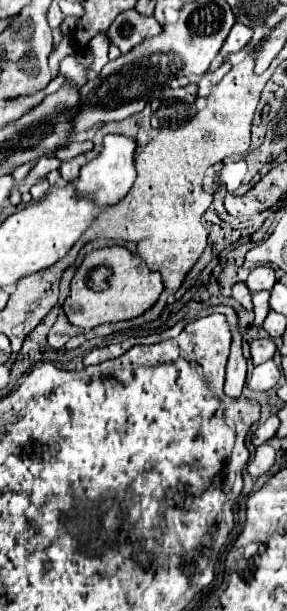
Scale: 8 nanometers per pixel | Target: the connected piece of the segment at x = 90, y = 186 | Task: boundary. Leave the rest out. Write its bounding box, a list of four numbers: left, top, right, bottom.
[76,135,136,209]

